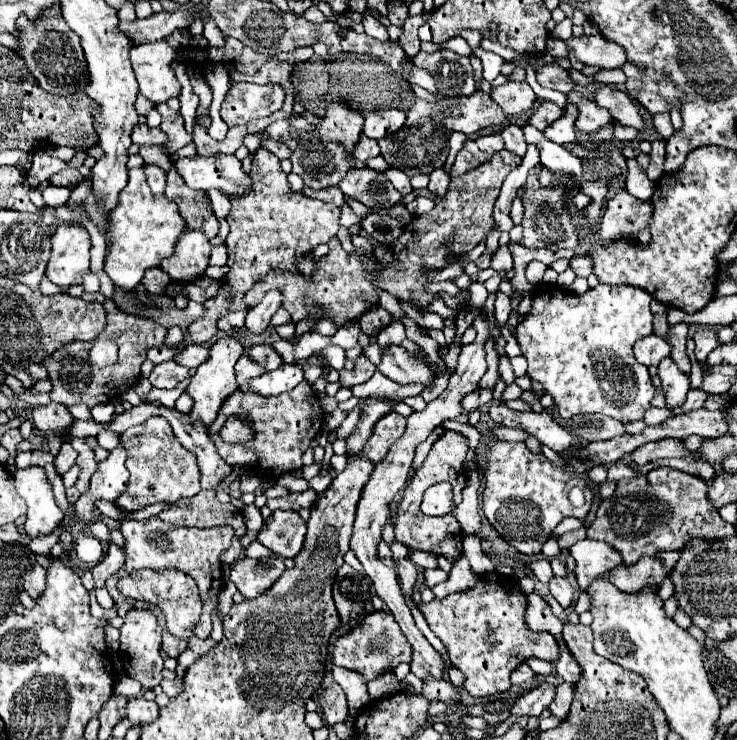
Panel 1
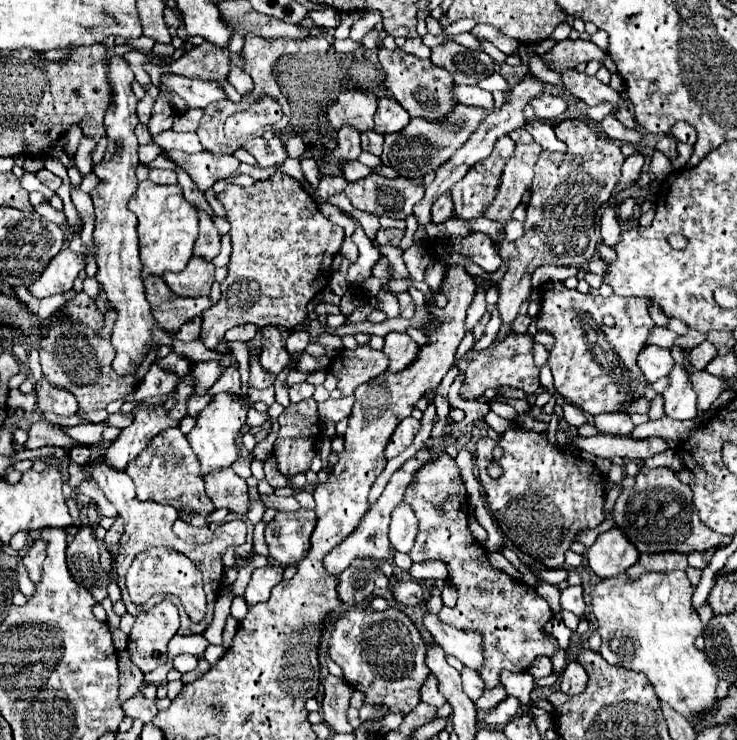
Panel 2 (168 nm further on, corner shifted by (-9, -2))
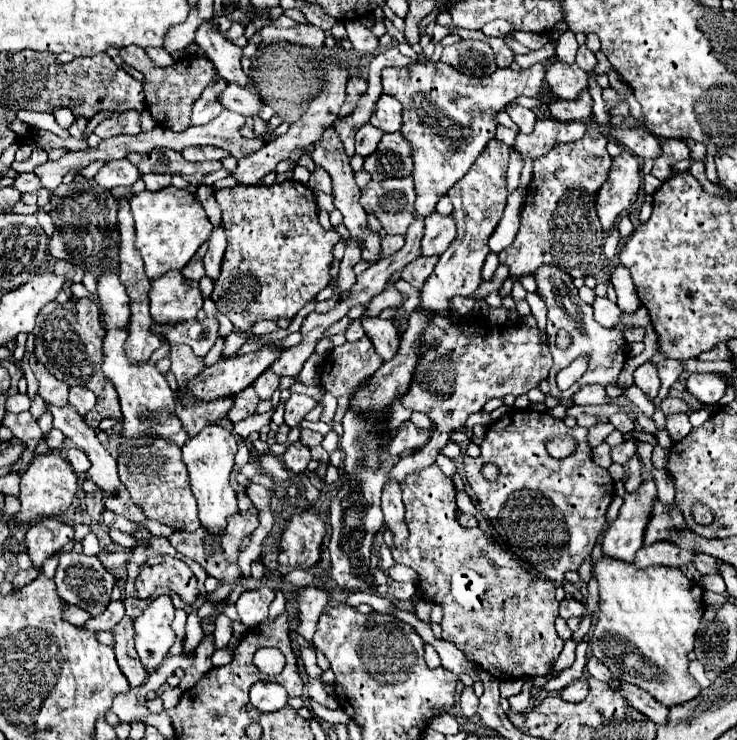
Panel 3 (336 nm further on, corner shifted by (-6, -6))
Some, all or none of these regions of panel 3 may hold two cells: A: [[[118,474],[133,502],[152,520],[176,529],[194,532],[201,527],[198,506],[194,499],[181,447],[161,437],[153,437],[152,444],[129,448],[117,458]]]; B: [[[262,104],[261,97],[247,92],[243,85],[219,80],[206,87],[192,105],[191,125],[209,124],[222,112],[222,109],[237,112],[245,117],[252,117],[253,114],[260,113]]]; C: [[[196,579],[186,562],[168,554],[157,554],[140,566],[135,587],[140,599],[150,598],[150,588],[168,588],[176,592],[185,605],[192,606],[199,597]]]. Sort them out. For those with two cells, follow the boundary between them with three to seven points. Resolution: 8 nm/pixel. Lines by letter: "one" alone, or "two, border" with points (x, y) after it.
A: one
B: two, border (227, 83), (217, 98), (217, 101), (223, 108)
C: one

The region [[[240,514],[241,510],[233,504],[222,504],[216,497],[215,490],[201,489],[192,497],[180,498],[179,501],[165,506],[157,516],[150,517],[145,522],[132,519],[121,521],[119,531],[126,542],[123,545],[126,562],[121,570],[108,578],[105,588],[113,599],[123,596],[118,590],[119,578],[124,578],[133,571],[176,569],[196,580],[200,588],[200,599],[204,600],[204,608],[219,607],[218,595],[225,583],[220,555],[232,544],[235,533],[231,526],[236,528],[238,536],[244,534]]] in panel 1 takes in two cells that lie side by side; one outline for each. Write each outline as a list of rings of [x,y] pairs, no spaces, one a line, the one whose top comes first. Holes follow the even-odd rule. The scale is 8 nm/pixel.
[[[201,489],[198,494],[165,506],[157,517],[166,523],[178,527],[213,528],[234,526],[238,536],[244,534],[241,510],[233,504],[222,504],[216,497],[216,491]]]
[[[157,516],[148,518],[145,522],[134,521],[132,519],[120,522],[120,532],[125,539],[123,545],[126,553],[126,562],[121,570],[108,578],[105,588],[113,598],[123,596],[118,590],[119,578],[124,578],[127,574],[141,569],[151,569],[161,571],[166,569],[176,569],[184,574],[189,574],[196,580],[200,588],[200,599],[204,600],[204,608],[219,607],[221,588],[225,583],[222,576],[223,564],[220,555],[230,548],[235,536],[234,530],[230,526],[219,526],[213,528],[178,527],[172,523],[160,520]]]

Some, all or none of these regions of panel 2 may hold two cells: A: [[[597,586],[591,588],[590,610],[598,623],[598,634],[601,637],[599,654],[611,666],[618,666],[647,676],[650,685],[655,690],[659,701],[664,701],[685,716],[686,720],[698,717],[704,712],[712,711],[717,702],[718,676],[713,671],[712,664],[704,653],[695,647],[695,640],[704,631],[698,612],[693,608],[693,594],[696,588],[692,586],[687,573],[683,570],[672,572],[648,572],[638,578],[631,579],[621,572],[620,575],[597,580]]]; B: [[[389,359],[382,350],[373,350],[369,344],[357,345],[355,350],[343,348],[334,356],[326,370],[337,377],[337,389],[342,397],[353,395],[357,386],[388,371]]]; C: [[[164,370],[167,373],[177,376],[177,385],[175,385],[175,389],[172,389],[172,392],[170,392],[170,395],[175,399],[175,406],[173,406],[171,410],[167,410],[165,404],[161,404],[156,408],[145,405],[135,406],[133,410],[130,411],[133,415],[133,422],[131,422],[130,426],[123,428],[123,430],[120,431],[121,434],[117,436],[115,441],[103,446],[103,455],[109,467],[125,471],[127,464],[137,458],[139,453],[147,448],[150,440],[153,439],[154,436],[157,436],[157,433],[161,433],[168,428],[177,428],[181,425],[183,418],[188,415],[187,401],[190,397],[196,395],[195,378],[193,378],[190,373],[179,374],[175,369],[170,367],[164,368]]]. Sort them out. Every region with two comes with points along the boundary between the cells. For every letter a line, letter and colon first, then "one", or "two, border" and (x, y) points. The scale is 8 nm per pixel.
A: one
B: one
C: one

